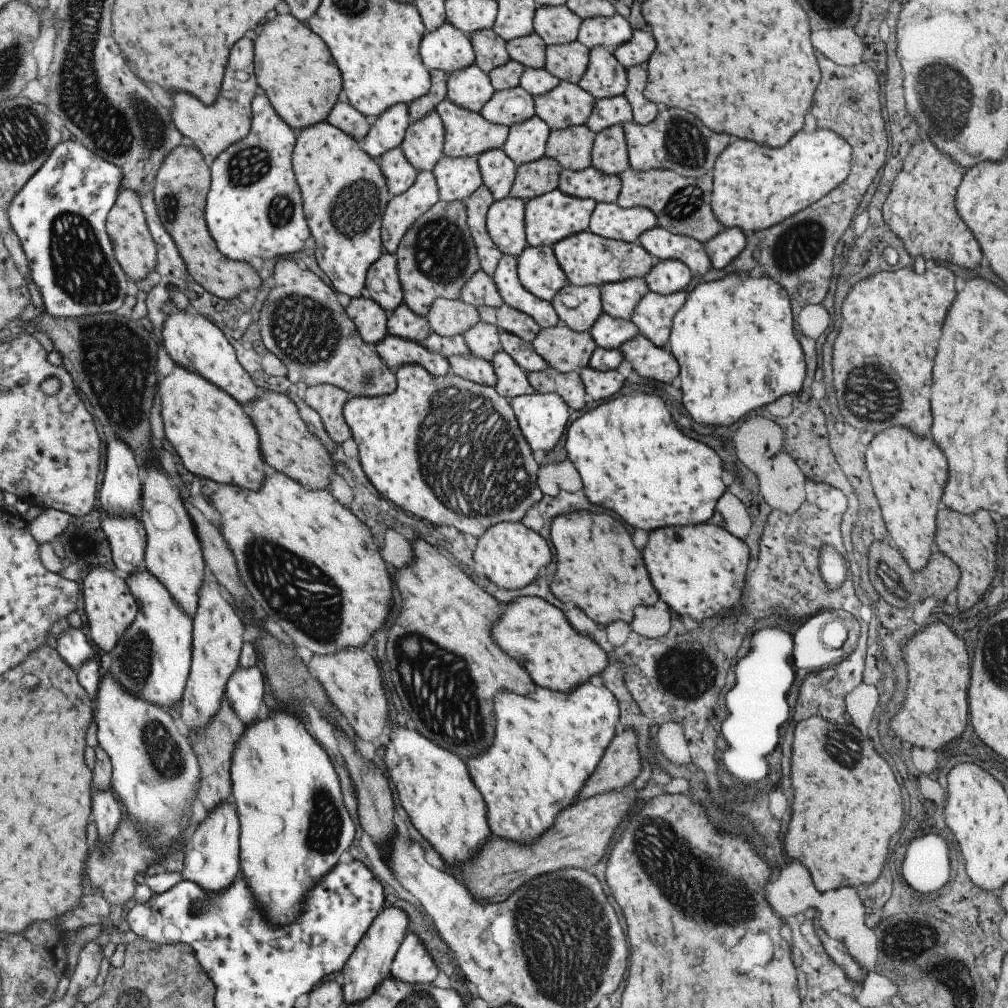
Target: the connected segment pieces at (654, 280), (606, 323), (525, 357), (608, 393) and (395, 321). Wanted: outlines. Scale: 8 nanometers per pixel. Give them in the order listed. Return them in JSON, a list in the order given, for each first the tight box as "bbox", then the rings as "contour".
[{"bbox":[643,259,694,295],"contour":[[[666,259],[658,261],[643,279],[650,291],[669,295],[687,288],[692,278],[694,273],[682,261]]]},{"bbox":[589,312,639,349],"contour":[[[603,312],[589,333],[598,347],[620,349],[623,342],[632,340],[639,333],[639,328],[631,319],[614,318]]]},{"bbox":[500,332,549,373],"contour":[[[500,332],[502,350],[507,352],[527,373],[543,371],[549,367],[533,347],[531,342],[519,339],[515,334]]]},{"bbox":[578,365,625,400],"contour":[[[590,365],[578,370],[589,400],[608,400],[618,394],[625,377],[617,370],[594,370]]]},{"bbox":[387,302,432,344],"contour":[[[404,302],[387,315],[387,329],[390,335],[421,344],[432,331],[427,316],[412,312]]]}]

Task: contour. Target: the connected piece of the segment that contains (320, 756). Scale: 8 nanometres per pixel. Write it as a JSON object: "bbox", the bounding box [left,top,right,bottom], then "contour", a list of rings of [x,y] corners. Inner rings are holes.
{"bbox":[231,707,356,926],"contour":[[[282,707],[279,711],[270,711],[270,714],[264,720],[256,720],[254,726],[248,725],[243,732],[243,736],[236,741],[235,750],[232,753],[231,760],[231,781],[232,781],[232,803],[236,806],[240,823],[240,864],[244,868],[244,876],[250,884],[250,890],[256,894],[260,906],[264,908],[264,912],[268,914],[270,922],[274,926],[282,926],[288,924],[292,920],[296,920],[296,916],[300,914],[302,908],[302,900],[304,894],[312,888],[326,873],[329,873],[338,863],[338,858],[344,854],[344,850],[348,851],[352,842],[354,842],[354,834],[356,828],[354,822],[350,819],[350,814],[342,800],[343,794],[340,791],[340,782],[338,775],[332,767],[329,752],[326,751],[315,738],[308,734],[308,730],[304,727],[302,717],[294,709]]]}

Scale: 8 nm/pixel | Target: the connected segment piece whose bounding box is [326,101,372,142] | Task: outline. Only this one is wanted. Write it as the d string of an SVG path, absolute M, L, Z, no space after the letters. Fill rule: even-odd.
M339 101L330 111L326 121L359 142L362 142L362 139L368 134L372 125L371 118L364 116L349 102Z

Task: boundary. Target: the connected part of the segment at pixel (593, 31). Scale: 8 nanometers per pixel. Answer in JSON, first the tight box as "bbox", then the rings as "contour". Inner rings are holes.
{"bbox":[577,15,634,53],"contour":[[[621,15],[611,17],[585,18],[577,32],[577,39],[590,50],[595,46],[605,46],[611,53],[617,46],[630,40],[634,29]]]}

